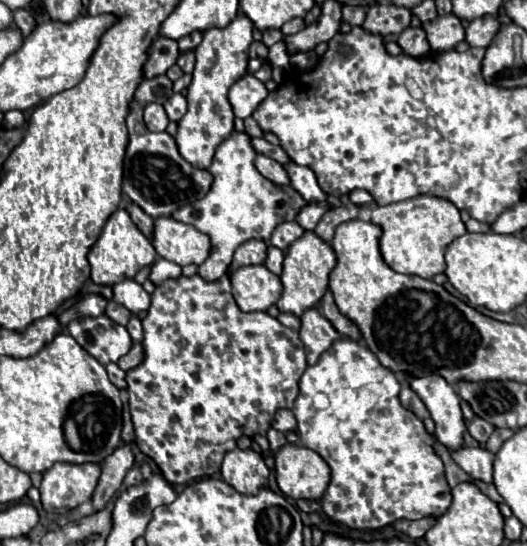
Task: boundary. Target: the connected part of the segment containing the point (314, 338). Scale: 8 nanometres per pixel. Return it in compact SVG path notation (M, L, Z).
M318 308L306 310L302 316L302 328L300 328L300 340L302 340L306 352L307 364L316 364L320 354L326 352L334 340L340 338L336 328L322 316Z

